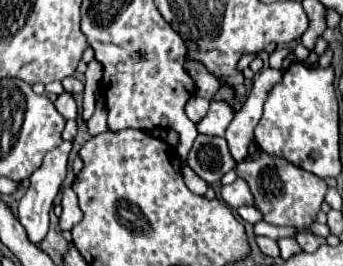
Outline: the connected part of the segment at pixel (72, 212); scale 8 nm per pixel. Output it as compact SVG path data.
M65 188L63 190L63 198L61 198L61 216L59 216L59 228L61 230L71 230L75 224L81 222L83 218L83 212L79 208L79 202L77 202L77 194L73 192L73 188Z

